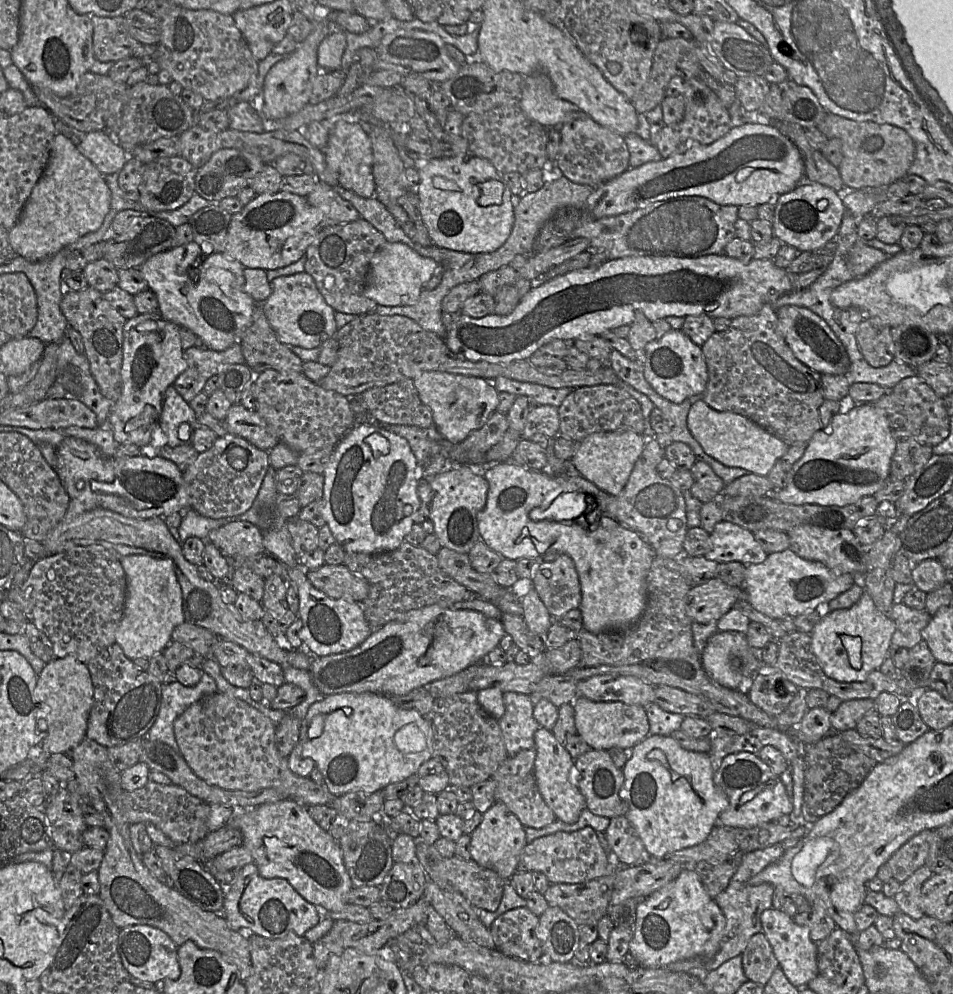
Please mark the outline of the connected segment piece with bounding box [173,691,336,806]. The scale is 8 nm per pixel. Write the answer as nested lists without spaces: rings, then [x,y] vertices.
[[[218,691],[190,705],[176,718],[173,728],[179,752],[191,770],[209,785],[241,791],[274,788],[286,799],[299,801],[305,806],[330,805],[336,796],[328,790],[326,784],[317,784],[310,778],[297,776],[290,770],[287,757],[282,756],[276,747],[277,725],[245,701]]]

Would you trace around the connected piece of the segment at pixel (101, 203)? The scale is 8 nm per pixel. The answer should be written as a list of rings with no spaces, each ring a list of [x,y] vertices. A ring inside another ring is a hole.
[[[57,132],[47,167],[33,188],[19,220],[8,230],[11,251],[30,261],[57,254],[101,227],[110,210],[111,199],[105,176],[80,152],[72,138]]]

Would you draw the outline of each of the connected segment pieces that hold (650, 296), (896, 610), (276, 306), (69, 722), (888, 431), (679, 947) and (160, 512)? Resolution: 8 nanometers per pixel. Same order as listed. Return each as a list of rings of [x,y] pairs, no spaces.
[[[711,254],[698,258],[689,257],[624,257],[620,259],[607,260],[599,266],[588,267],[586,269],[569,272],[565,275],[558,276],[540,286],[532,288],[519,302],[512,313],[506,316],[490,314],[482,318],[472,318],[460,313],[454,321],[447,327],[444,337],[445,344],[449,350],[457,357],[461,357],[471,362],[487,362],[494,364],[508,364],[518,360],[528,360],[529,357],[540,347],[554,340],[564,340],[573,342],[581,336],[601,335],[605,331],[612,330],[622,325],[630,325],[638,315],[644,315],[651,323],[665,319],[668,316],[686,317],[707,315],[711,318],[728,318],[734,319],[739,316],[752,316],[757,314],[765,304],[772,303],[782,295],[795,290],[791,278],[785,268],[778,267],[772,260],[751,259],[739,260],[728,257],[724,254]]]
[[[903,603],[894,604],[889,613],[895,623],[891,647],[911,649],[922,641],[922,630],[929,624],[932,616],[918,611]]]
[[[306,272],[280,276],[271,282],[271,294],[262,305],[268,322],[279,341],[305,349],[321,347],[338,330],[335,310],[326,303],[314,279]]]
[[[71,655],[53,659],[37,676],[34,692],[35,704],[45,712],[48,724],[47,736],[40,744],[42,751],[50,755],[71,751],[85,738],[94,702],[94,688],[87,665]]]
[[[872,403],[855,404],[847,413],[835,415],[830,424],[826,428],[817,431],[807,443],[804,454],[788,473],[788,483],[786,487],[782,490],[774,491],[774,500],[793,505],[816,504],[821,506],[843,507],[854,504],[865,496],[873,496],[883,486],[890,475],[891,461],[895,451],[895,441],[892,432],[893,430],[890,428],[887,416],[875,408]]]
[[[684,869],[675,880],[643,898],[638,904],[629,952],[640,963],[640,967],[655,969],[665,969],[671,963],[697,956],[712,958],[720,949],[725,927],[726,918],[708,894],[699,875],[693,869]]]
[[[66,437],[55,448],[55,471],[71,500],[80,501],[86,510],[103,508],[128,518],[166,518],[190,509],[189,495],[178,466],[154,453],[131,458],[105,458],[90,443]]]

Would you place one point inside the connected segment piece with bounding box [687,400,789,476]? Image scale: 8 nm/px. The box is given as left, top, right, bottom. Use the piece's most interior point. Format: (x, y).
(735, 441)

